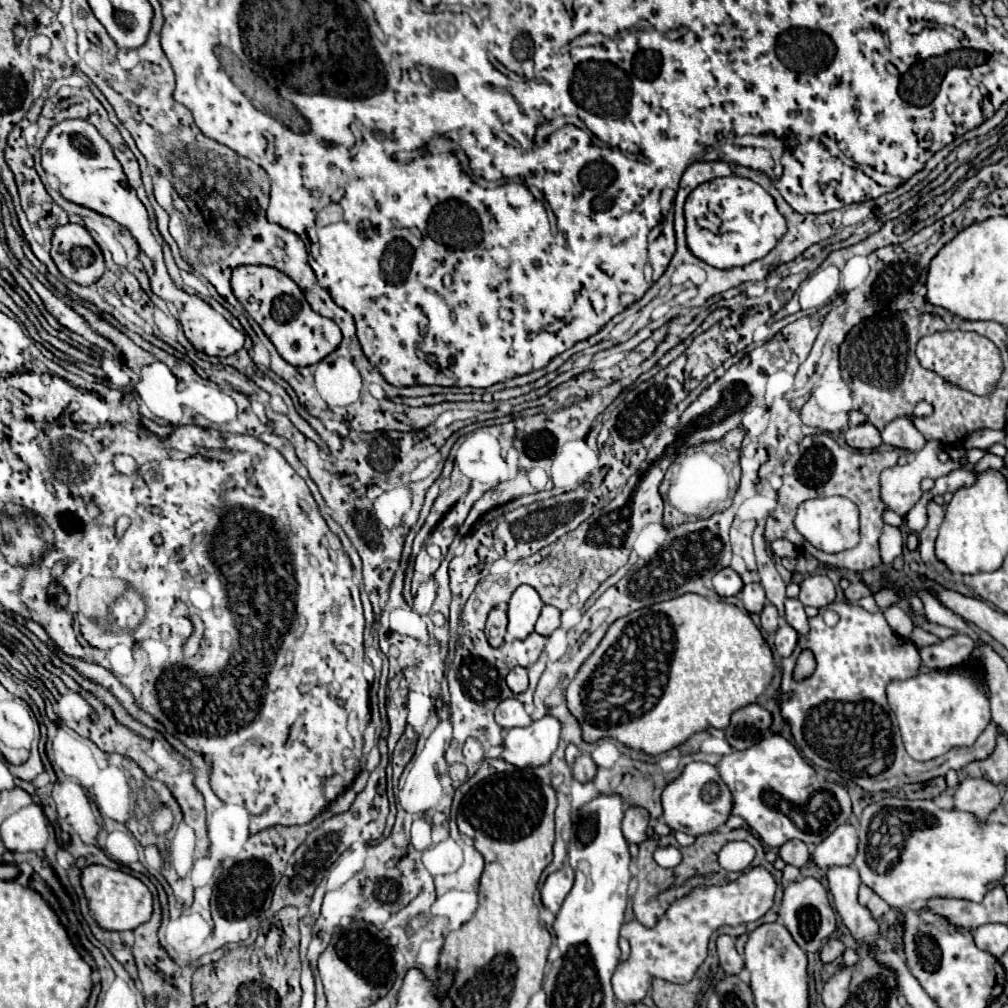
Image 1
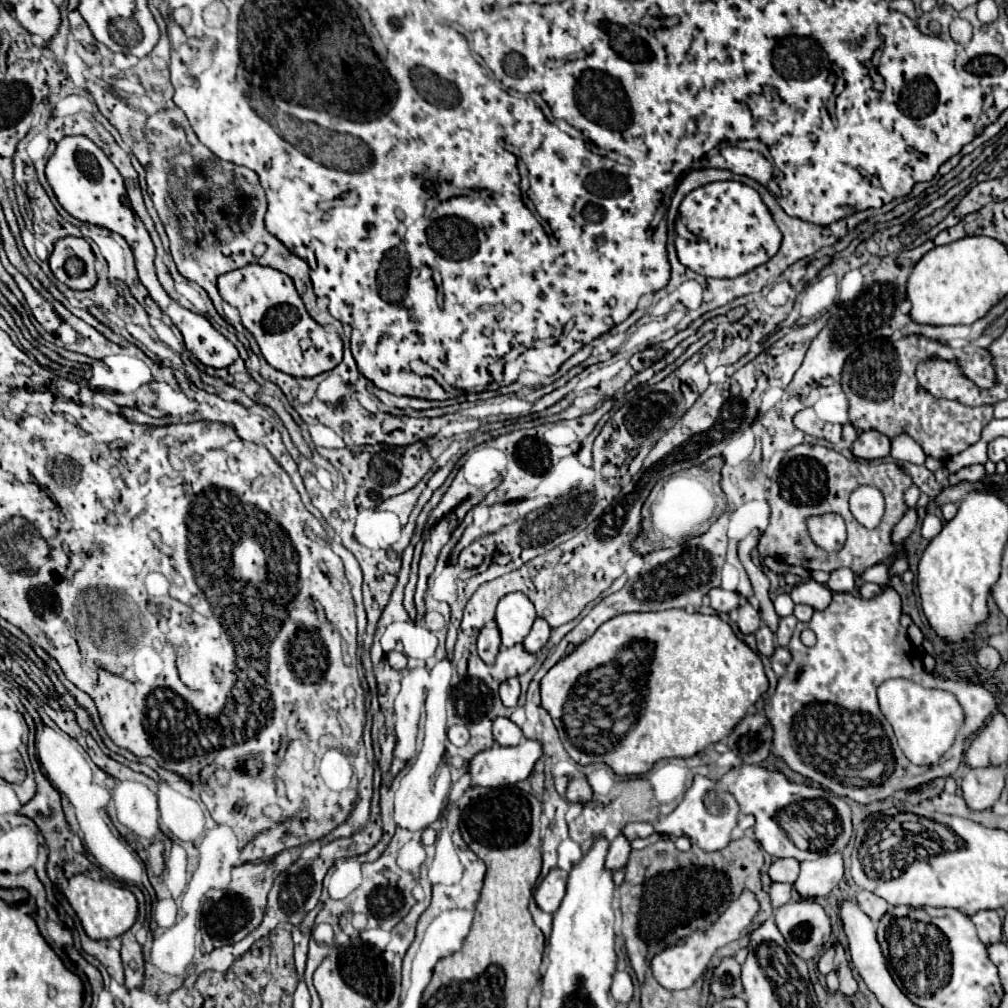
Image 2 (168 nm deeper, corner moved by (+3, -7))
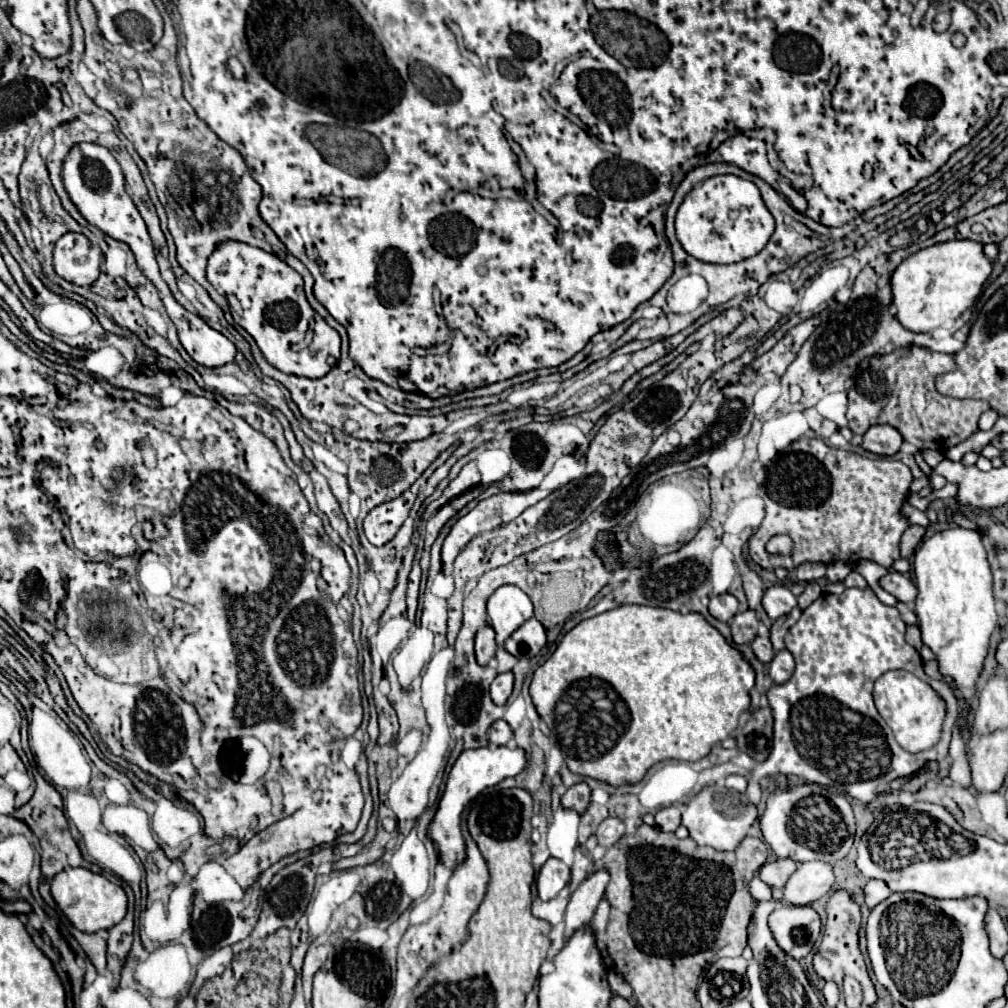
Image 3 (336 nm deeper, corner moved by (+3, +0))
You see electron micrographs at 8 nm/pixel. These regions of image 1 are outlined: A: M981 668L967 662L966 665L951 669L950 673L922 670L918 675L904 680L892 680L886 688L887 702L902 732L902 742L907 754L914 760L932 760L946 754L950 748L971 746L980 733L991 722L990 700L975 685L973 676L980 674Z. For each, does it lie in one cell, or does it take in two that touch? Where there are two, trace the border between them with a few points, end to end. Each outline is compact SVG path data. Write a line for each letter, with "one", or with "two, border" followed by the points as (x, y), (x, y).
A: one

